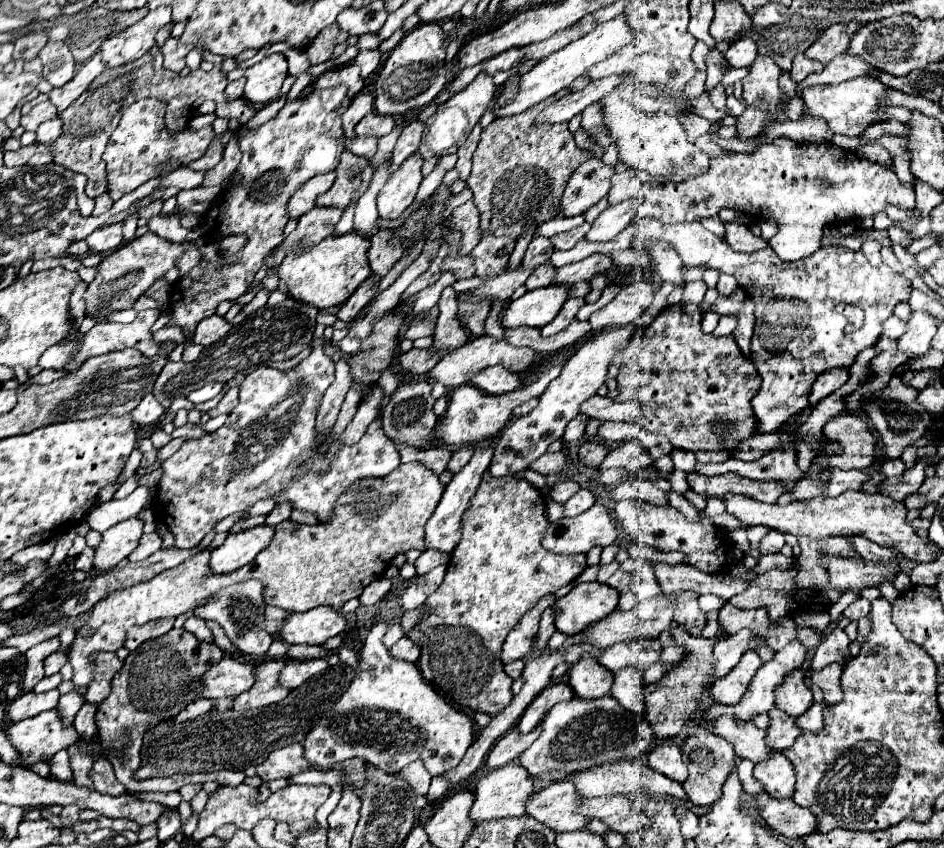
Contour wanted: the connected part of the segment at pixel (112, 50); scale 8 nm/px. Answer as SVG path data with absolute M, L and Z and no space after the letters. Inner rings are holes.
M160 6L156 10L150 10L146 18L142 18L140 22L136 22L128 30L104 40L100 46L104 64L108 68L116 68L116 66L122 66L126 62L140 58L156 44L156 40L154 40L156 32L162 26L166 26L168 22L172 22L170 8Z

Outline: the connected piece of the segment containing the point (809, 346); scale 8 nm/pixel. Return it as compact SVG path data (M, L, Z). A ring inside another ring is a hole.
M632 220L616 238L608 242L590 242L582 238L568 252L556 250L550 262L560 268L594 252L606 254L614 250L628 250L634 246L636 238L642 238L642 242L668 242L678 252L684 266L706 266L732 274L738 280L738 286L746 288L748 296L756 304L756 326L750 350L752 362L762 378L760 392L752 400L754 416L758 418L758 432L776 432L776 428L780 428L790 416L808 408L808 392L818 374L830 368L850 368L862 350L872 348L878 342L882 322L892 316L896 304L910 300L910 280L888 266L874 268L862 252L830 246L820 248L810 258L784 262L770 246L752 254L736 252L724 238L714 236L700 222L666 224L666 228L654 228L650 224L660 224L660 220ZM836 304L854 304L864 310L866 322L860 332L844 334L846 318L834 310Z

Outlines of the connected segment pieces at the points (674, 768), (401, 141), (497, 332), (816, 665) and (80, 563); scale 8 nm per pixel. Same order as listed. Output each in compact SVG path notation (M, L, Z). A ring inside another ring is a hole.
M662 742L648 754L648 760L650 760L650 768L654 768L656 772L664 774L674 782L682 784L688 778L688 770L684 768L682 762L682 752L676 742Z
M414 120L410 126L406 126L396 142L396 148L392 152L392 164L400 166L410 154L414 154L420 146L422 140L422 132L424 132L424 124L420 120Z
M492 302L490 312L484 322L485 334L494 336L499 340L503 338L504 330L497 318L500 310L503 309L503 305L502 302Z
M834 628L830 634L824 636L816 654L812 656L812 662L810 662L812 670L822 670L826 664L832 664L832 662L844 664L850 658L848 646L850 646L850 640L844 634L844 630Z
M86 546L86 550L80 556L76 556L76 560L74 560L76 570L82 570L88 576L92 572L92 558L94 558L94 550Z

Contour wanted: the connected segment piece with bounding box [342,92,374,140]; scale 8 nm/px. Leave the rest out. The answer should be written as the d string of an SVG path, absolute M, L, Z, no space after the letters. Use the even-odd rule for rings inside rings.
M360 92L352 100L350 108L342 114L342 128L344 128L346 138L352 140L356 136L354 134L354 126L358 124L360 118L364 118L366 114L370 114L372 110L374 110L374 92Z

